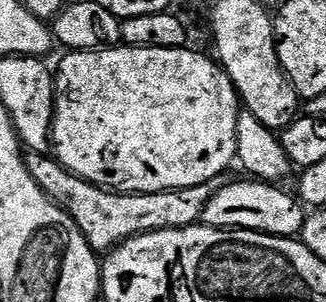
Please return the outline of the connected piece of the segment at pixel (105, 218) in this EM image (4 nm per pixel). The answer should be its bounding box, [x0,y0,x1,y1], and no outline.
[26,153,215,252]

